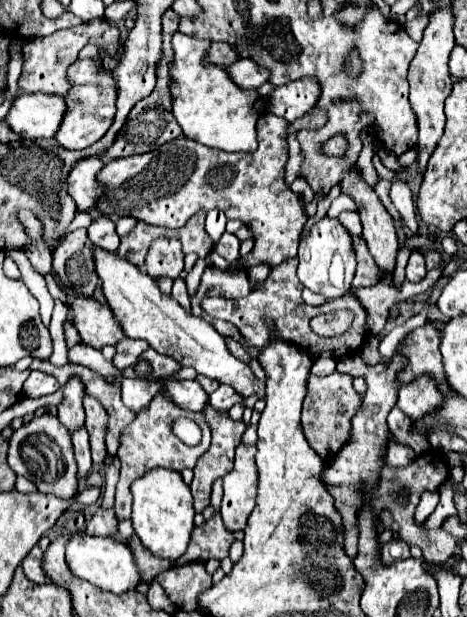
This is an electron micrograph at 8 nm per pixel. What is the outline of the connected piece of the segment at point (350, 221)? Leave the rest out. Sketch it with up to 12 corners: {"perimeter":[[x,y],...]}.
{"perimeter":[[343,211],[338,216],[350,234],[362,234],[358,213]]}

